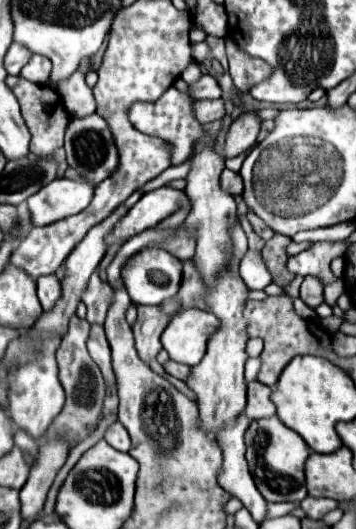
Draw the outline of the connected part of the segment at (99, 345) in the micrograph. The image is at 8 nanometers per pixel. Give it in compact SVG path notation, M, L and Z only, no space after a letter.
M101 324L91 326L89 338L87 338L87 348L89 348L89 354L95 360L95 364L103 370L103 376L109 386L115 380L115 376L111 370L111 348L109 348L109 342L105 338L105 330Z

